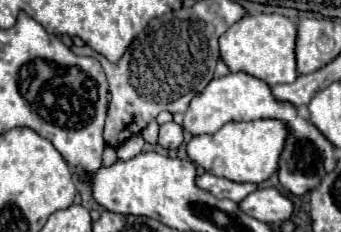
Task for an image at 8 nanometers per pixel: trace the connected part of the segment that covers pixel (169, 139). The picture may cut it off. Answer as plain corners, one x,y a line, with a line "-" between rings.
168,122
160,126
160,134
158,134
158,144
162,148
178,148
182,144
182,126
176,122

